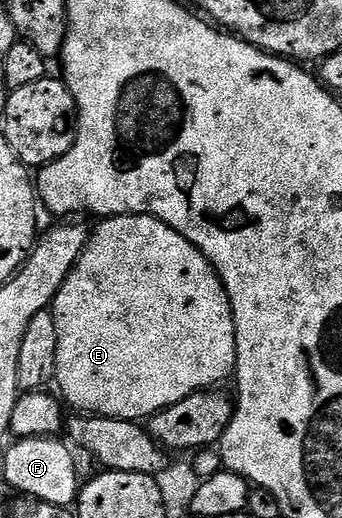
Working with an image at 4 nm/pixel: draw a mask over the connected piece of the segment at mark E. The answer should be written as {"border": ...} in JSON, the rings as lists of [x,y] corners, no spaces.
{"border":[[[109,217],[101,220],[97,229],[91,230],[88,245],[76,260],[76,266],[70,271],[66,283],[56,292],[50,306],[54,315],[54,327],[58,327],[58,363],[56,364],[55,384],[60,385],[59,396],[76,411],[84,415],[101,417],[117,417],[123,421],[139,422],[151,418],[152,414],[170,408],[174,403],[186,399],[192,393],[219,386],[233,376],[236,367],[236,336],[234,335],[234,319],[230,299],[216,274],[216,268],[204,258],[204,253],[197,245],[192,245],[181,233],[174,231],[164,221],[156,217]]]}

